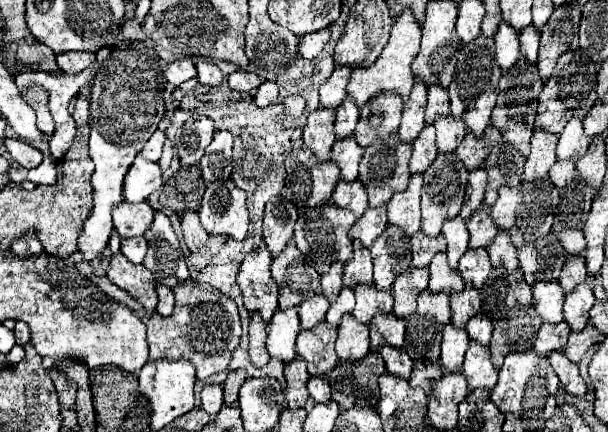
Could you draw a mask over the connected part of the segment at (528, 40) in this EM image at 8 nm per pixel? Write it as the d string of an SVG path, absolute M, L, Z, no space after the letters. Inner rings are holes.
M532 25L520 31L520 55L526 57L530 63L536 63L538 45L540 45L540 33Z

